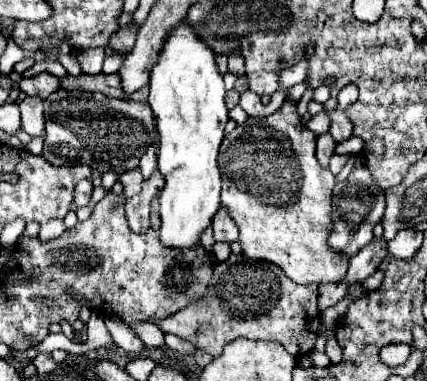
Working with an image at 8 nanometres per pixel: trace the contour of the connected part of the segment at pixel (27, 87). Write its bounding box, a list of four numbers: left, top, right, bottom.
[20,72,60,100]

